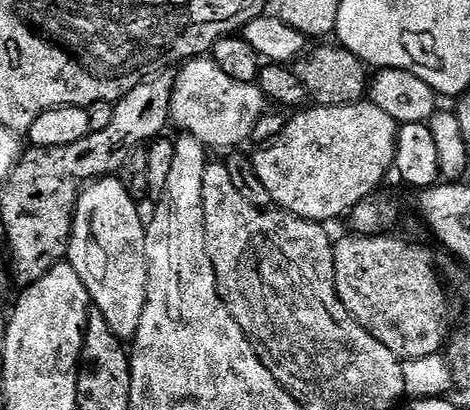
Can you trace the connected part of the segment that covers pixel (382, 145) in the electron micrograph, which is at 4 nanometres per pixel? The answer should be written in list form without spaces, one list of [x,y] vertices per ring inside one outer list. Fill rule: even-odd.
[[[363,99],[351,105],[314,105],[291,117],[294,118],[271,145],[252,153],[256,175],[260,175],[264,187],[268,187],[268,195],[272,195],[277,208],[308,221],[331,223],[337,217],[345,218],[350,210],[367,200],[386,172],[393,170],[399,122],[377,103]]]

